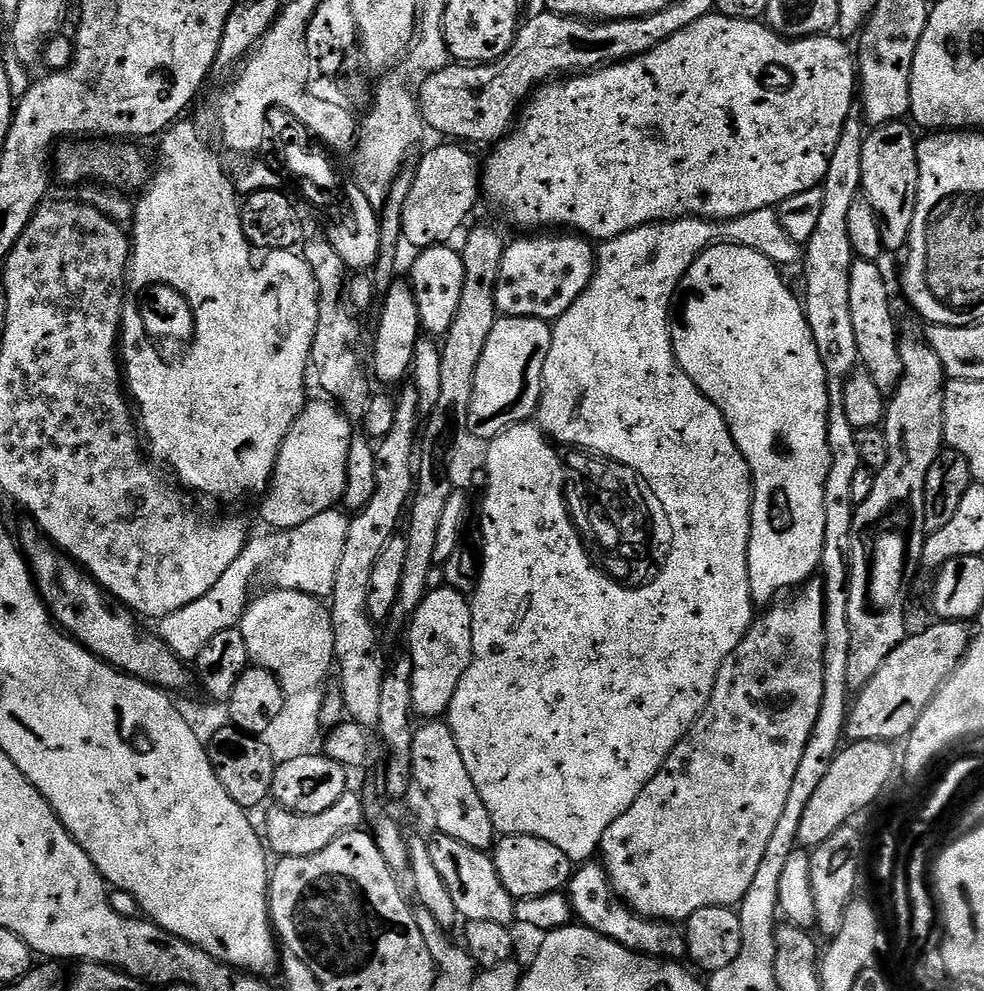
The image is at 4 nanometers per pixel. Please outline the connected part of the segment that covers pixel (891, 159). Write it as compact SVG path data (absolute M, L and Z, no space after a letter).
M893 122L891 124L881 124L873 127L871 131L864 137L864 149L862 150L862 182L860 183L862 194L870 202L870 206L874 206L874 214L878 214L878 230L882 232L882 242L884 243L885 253L891 254L905 247L912 233L914 226L914 210L918 206L918 154L916 153L916 146L918 143L917 137L912 137L912 132L907 128L907 123Z

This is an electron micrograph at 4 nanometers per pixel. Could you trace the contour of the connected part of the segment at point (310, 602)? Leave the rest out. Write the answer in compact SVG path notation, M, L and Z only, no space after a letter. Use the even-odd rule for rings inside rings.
M276 588L271 591L272 592L266 593L265 596L258 597L257 600L255 597L255 599L249 603L238 625L242 638L246 638L246 650L248 651L249 661L251 661L255 667L264 668L270 674L274 674L274 678L278 678L278 682L284 687L285 693L289 696L299 694L311 688L318 688L320 685L323 685L322 682L327 678L328 671L333 671L334 661L336 659L336 655L334 654L334 630L332 629L331 611L329 611L325 605L323 608L323 606L320 605L323 603L321 603L317 597L311 596L310 594L302 594L298 590L286 590L285 588Z

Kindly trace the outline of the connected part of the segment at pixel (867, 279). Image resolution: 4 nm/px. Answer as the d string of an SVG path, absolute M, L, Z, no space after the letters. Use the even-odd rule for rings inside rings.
M853 259L850 270L850 322L854 322L854 342L858 342L858 354L863 371L874 378L874 386L882 390L888 398L895 392L898 382L904 373L902 354L900 353L901 333L896 333L896 320L892 317L892 300L888 297L888 280L884 277L881 265L875 260Z

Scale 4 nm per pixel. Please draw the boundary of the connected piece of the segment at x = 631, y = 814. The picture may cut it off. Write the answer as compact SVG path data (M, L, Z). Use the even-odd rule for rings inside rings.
M813 578L807 584L795 589L789 600L781 599L767 609L764 617L753 619L747 636L738 642L738 646L722 662L722 670L718 670L712 701L702 710L702 714L694 722L694 726L674 746L670 758L662 766L660 773L653 778L638 794L634 806L612 823L610 830L602 834L599 855L608 878L617 897L633 912L648 917L650 920L665 922L686 922L698 910L703 908L732 908L739 905L740 899L750 890L750 882L754 882L754 873L762 862L762 854L766 854L766 845L774 835L774 826L778 826L778 818L782 818L782 810L786 807L786 797L790 794L790 785L794 783L794 774L798 774L798 762L802 762L802 750L806 750L806 742L810 742L810 734L814 730L814 722L818 722L818 710L822 710L822 690L824 689L824 585Z

